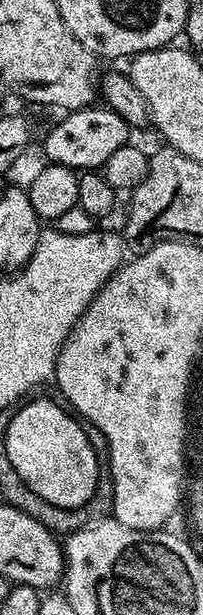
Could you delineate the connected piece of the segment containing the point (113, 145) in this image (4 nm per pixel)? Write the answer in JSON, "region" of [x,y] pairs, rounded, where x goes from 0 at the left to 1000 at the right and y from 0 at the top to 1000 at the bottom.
{"region":[[[448,174],[433,177],[369,177],[330,182],[310,197],[286,197],[246,210],[227,223],[227,257],[232,263],[271,268],[310,268],[369,278],[483,278],[522,267],[527,259],[552,254],[552,246],[591,246],[640,228],[650,207],[576,180],[537,174]]]}

